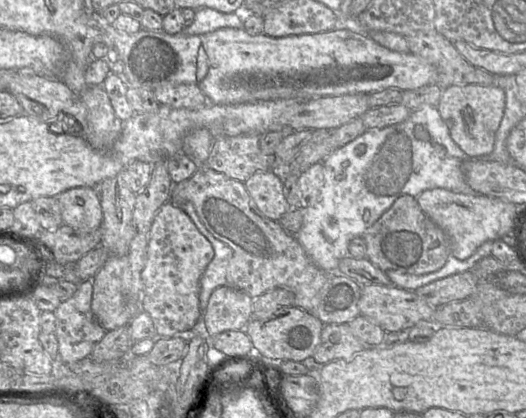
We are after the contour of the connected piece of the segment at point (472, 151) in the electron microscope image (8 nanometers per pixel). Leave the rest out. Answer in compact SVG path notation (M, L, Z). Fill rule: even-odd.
M452 85L443 89L437 105L451 138L468 158L481 158L491 154L504 108L505 92L497 85Z

